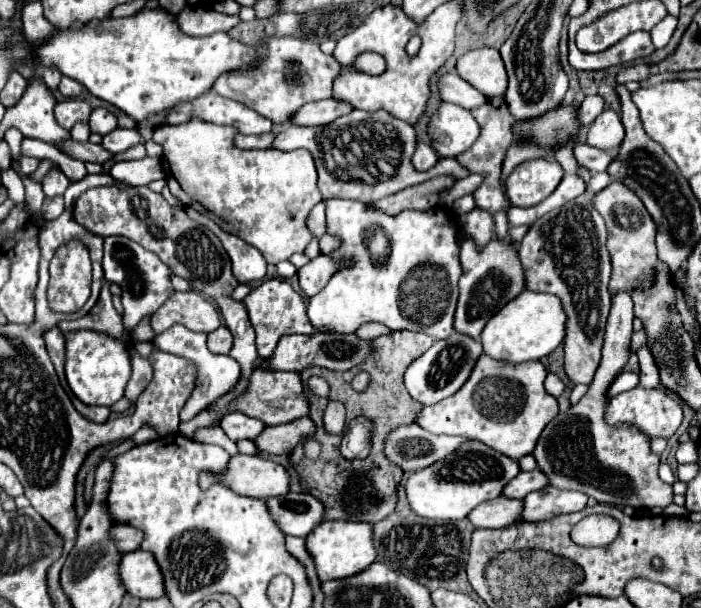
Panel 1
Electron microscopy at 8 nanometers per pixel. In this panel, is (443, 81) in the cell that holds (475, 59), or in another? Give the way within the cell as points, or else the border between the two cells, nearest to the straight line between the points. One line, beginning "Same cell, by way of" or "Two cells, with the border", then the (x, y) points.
Two cells, with the border (455, 72), (460, 78), (463, 78), (468, 84), (475, 86), (476, 90), (479, 90), (487, 97)

